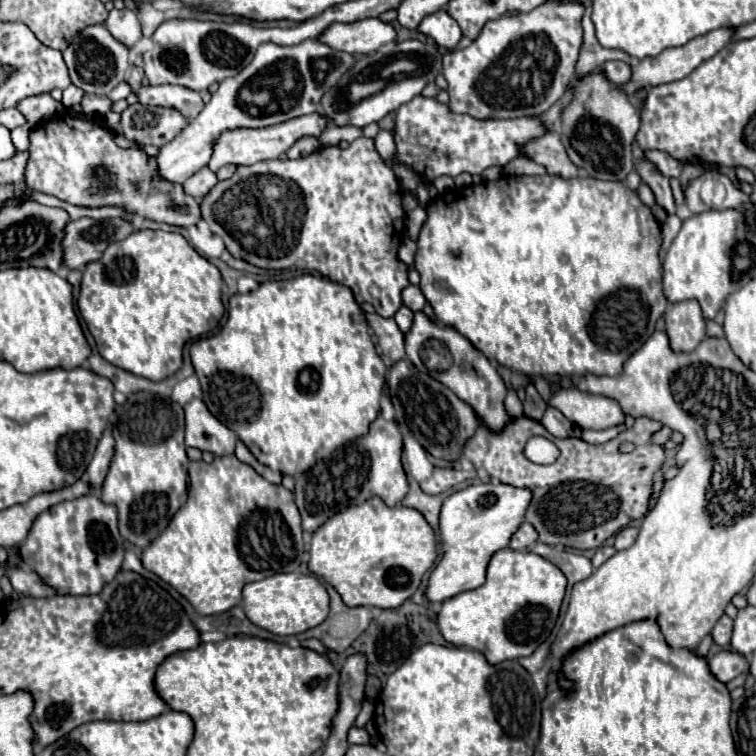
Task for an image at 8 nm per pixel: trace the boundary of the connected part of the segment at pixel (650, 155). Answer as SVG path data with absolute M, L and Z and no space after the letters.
M655 149L655 151L645 151L645 157L651 163L655 163L663 175L667 175L667 177L679 177L681 175L681 163L677 159L673 159L669 153Z

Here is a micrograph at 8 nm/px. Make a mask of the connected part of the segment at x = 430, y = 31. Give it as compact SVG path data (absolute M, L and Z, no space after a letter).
M443 9L427 15L423 19L423 23L419 25L419 31L433 37L437 41L437 45L441 45L445 49L455 49L461 39L461 29L459 29L457 21Z

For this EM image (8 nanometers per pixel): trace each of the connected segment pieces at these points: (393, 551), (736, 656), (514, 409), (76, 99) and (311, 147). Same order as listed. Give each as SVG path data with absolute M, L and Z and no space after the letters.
M371 497L361 505L341 511L323 527L319 527L319 531L313 533L309 553L309 571L331 583L343 597L343 603L347 603L349 607L365 605L393 609L403 605L403 601L407 601L417 591L425 571L429 571L437 559L437 543L431 525L419 511L403 505L387 507L379 497Z
M729 649L729 651L719 651L715 657L711 657L709 667L719 681L729 683L739 673L749 671L749 659L747 659L747 655L741 655L737 651Z
M513 389L507 391L507 397L505 397L505 411L507 411L511 417L523 415L523 405L521 405L521 401L519 401L519 397L517 397L517 393L515 393Z
M69 85L67 89L63 89L63 99L61 99L61 103L63 103L65 107L77 105L77 103L81 103L81 99L83 99L83 91L81 91L79 87Z
M303 137L303 139L299 139L299 141L287 151L287 157L289 157L289 159L299 159L299 157L305 157L305 155L317 151L317 147L319 147L319 141L317 141L317 139Z

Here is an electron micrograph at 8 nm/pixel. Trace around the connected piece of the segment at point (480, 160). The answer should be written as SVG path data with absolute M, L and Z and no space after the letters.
M417 95L409 103L397 109L393 137L397 143L397 157L391 161L405 163L425 179L435 179L439 175L457 177L459 173L483 173L493 165L507 165L511 159L519 157L519 143L543 135L547 131L539 117L519 117L519 119L471 119L471 115L455 115L447 105L425 99Z

